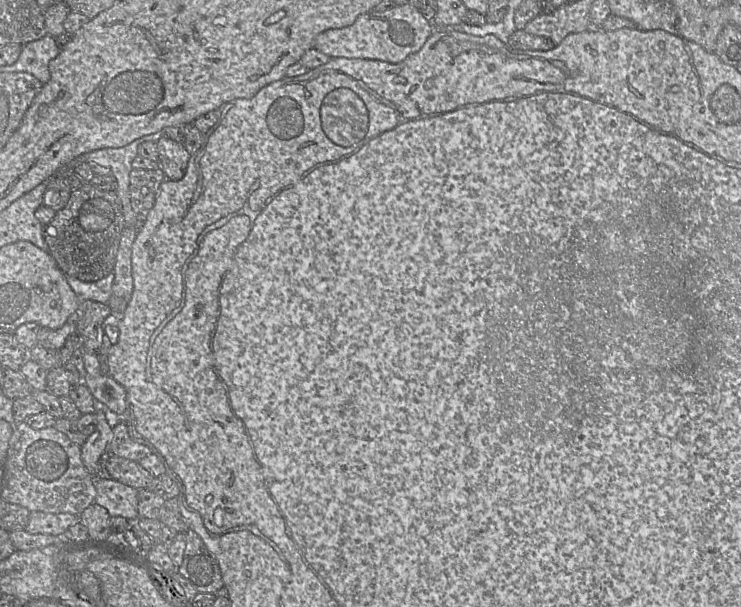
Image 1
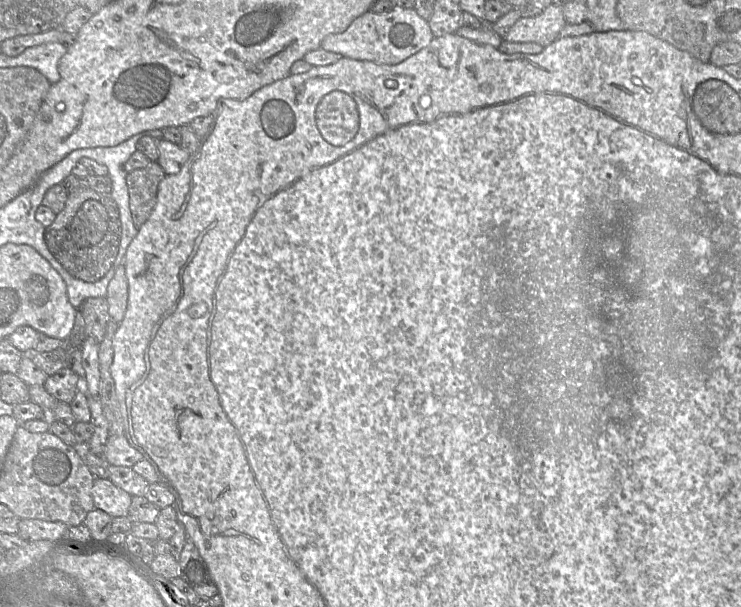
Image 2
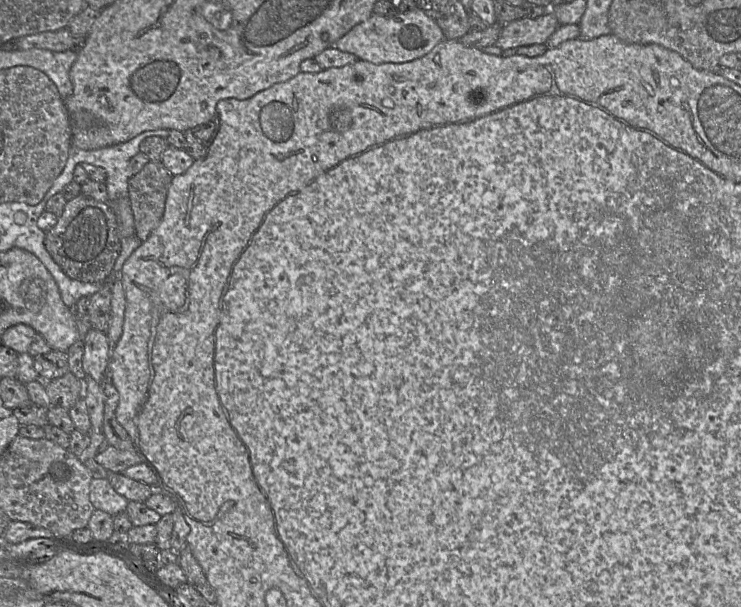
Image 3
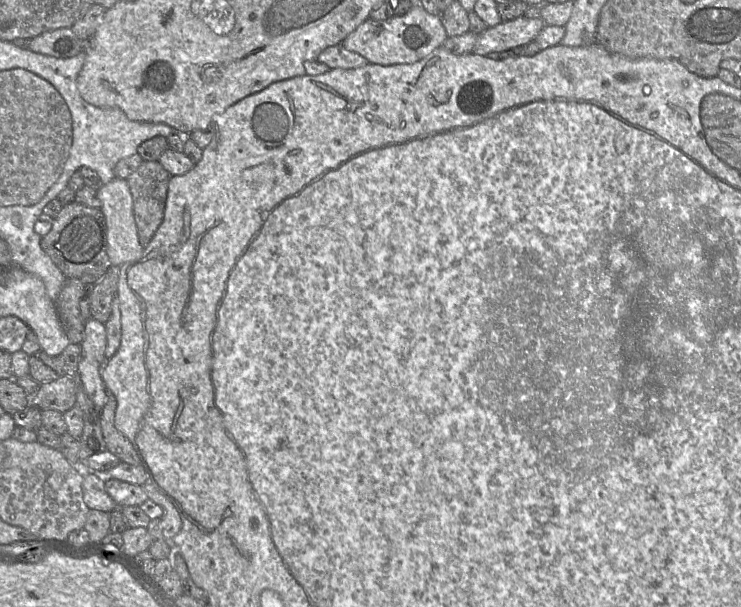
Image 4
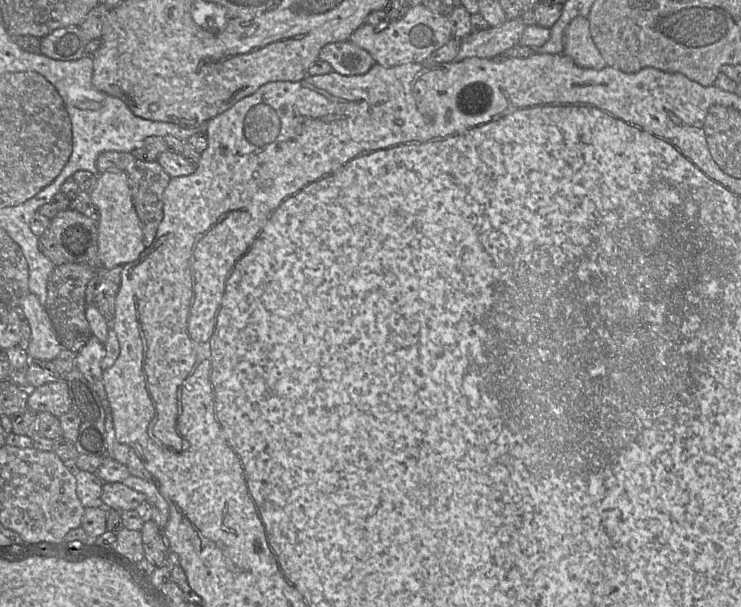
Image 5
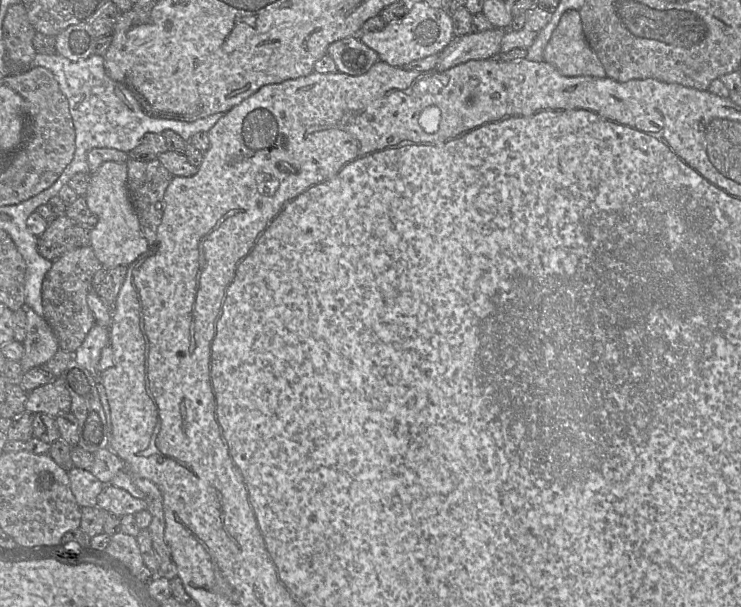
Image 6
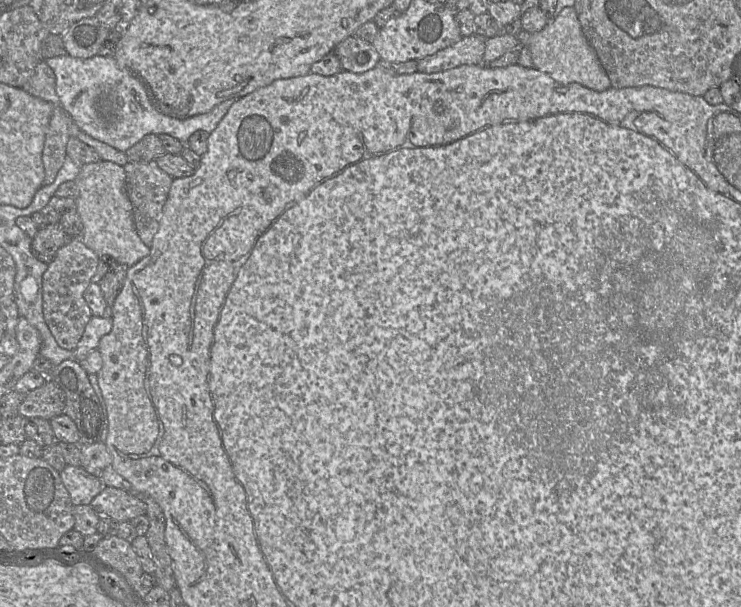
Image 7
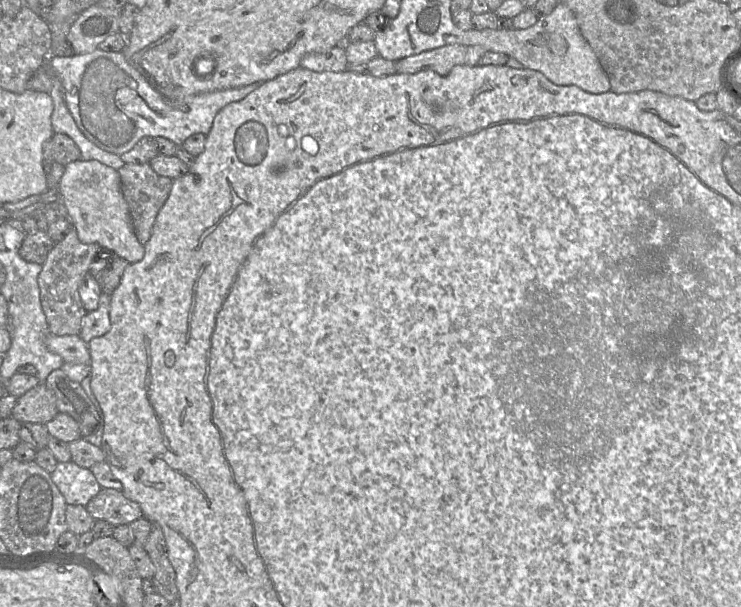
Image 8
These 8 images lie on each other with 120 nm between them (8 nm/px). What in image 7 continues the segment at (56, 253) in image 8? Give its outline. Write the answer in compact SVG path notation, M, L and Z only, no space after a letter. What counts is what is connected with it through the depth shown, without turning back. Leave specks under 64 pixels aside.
M73 237L61 247L43 274L43 315L57 344L73 351L93 316L84 292L90 285L99 265L99 255L88 248L79 237Z

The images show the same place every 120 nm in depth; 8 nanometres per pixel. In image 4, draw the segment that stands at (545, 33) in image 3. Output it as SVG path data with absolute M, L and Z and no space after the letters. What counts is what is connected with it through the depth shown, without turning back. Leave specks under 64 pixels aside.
M524 16L511 21L502 21L495 27L488 27L478 35L473 49L474 54L510 51L516 47L534 41L546 23L541 19L528 19Z

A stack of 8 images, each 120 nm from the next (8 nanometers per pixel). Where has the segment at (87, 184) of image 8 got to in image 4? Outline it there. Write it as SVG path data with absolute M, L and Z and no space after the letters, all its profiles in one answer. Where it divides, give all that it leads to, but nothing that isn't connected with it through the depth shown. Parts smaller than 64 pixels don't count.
M115 177L97 190L106 221L107 253L112 266L138 259L143 247L139 243L133 215L133 201L126 179Z

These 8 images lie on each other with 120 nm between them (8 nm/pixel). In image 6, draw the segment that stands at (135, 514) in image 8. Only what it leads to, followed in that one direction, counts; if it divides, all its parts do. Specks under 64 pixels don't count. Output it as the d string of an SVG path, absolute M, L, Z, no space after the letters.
M111 484L103 487L97 497L97 506L118 517L147 509L146 500L135 498L126 490Z

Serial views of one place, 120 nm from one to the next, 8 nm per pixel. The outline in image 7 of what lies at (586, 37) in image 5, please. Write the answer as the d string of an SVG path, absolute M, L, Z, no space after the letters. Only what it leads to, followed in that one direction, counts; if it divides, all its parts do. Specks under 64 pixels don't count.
M574 6L565 7L554 20L536 33L521 33L521 47L527 47L533 67L561 83L577 83L586 88L604 91L612 87L594 48L585 37Z

